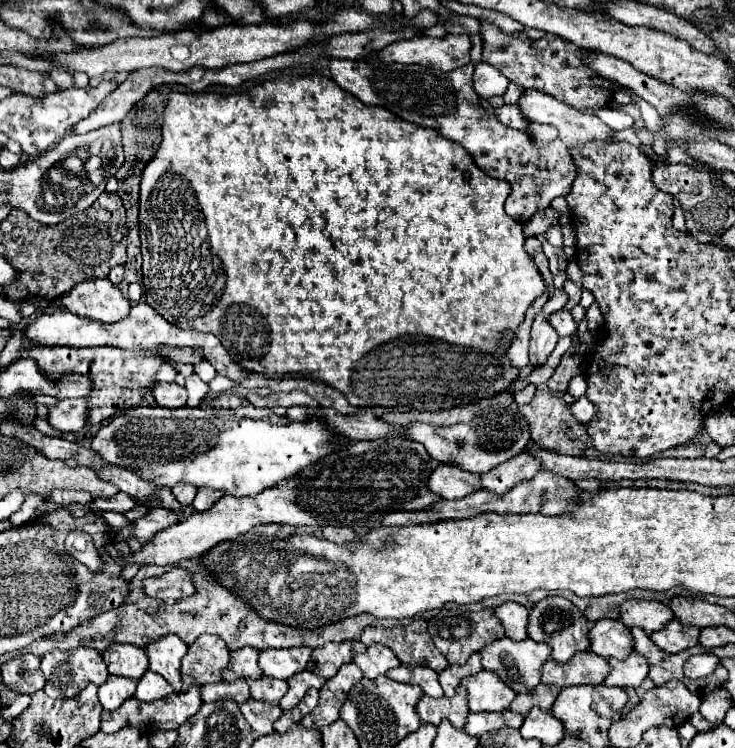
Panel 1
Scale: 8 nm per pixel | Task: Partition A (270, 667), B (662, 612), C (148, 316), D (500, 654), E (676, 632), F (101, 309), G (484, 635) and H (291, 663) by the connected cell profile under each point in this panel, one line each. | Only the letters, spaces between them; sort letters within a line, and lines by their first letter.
A H
B
C
D
E
F
G

